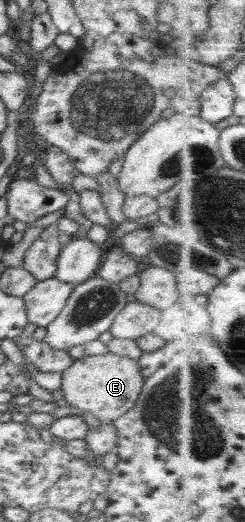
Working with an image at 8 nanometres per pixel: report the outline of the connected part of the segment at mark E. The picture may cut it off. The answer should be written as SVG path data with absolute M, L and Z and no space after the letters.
M111 352L83 356L61 372L63 401L81 413L90 413L101 421L115 421L127 413L143 389L143 376L136 360Z

